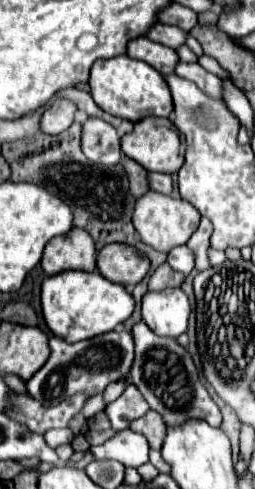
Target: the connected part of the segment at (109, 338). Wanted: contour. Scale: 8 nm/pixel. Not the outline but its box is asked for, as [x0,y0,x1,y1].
[26,332,134,404]

